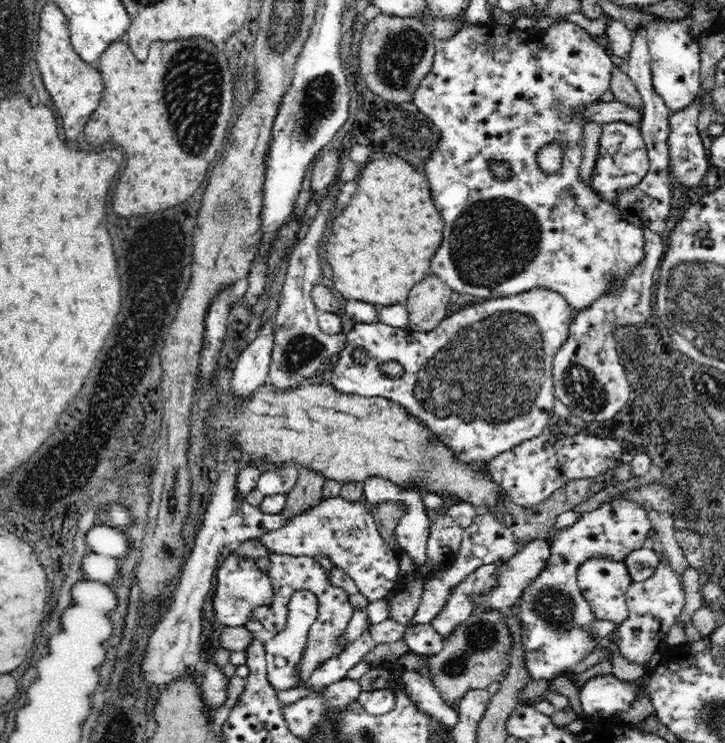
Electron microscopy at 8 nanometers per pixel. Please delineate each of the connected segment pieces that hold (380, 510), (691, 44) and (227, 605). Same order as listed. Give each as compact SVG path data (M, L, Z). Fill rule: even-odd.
M382 502L382 504L368 504L369 510L376 526L385 542L400 553L401 549L395 534L400 517L404 514L405 506L395 502Z
M690 15L679 20L665 20L656 16L649 21L646 29L651 56L652 87L673 112L692 104L701 93L699 42L698 37L690 36L690 26Z
M229 552L227 558L217 568L216 592L213 596L215 617L220 624L228 627L243 626L251 618L252 612L260 605L268 604L273 597L273 585L267 572L256 567L255 559L242 558L236 552Z

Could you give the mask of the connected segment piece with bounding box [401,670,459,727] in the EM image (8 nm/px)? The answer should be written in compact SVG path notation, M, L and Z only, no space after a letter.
M404 670L401 684L408 698L423 712L434 716L445 726L453 727L458 722L459 711L442 701L438 689L421 674Z

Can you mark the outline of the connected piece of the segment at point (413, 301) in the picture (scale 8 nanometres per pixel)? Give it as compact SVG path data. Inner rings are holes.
M434 274L426 276L410 290L410 298L404 304L408 311L408 329L417 332L431 332L449 311L452 290Z

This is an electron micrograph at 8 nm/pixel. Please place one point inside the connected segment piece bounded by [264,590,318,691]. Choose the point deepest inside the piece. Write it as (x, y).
(283, 652)

